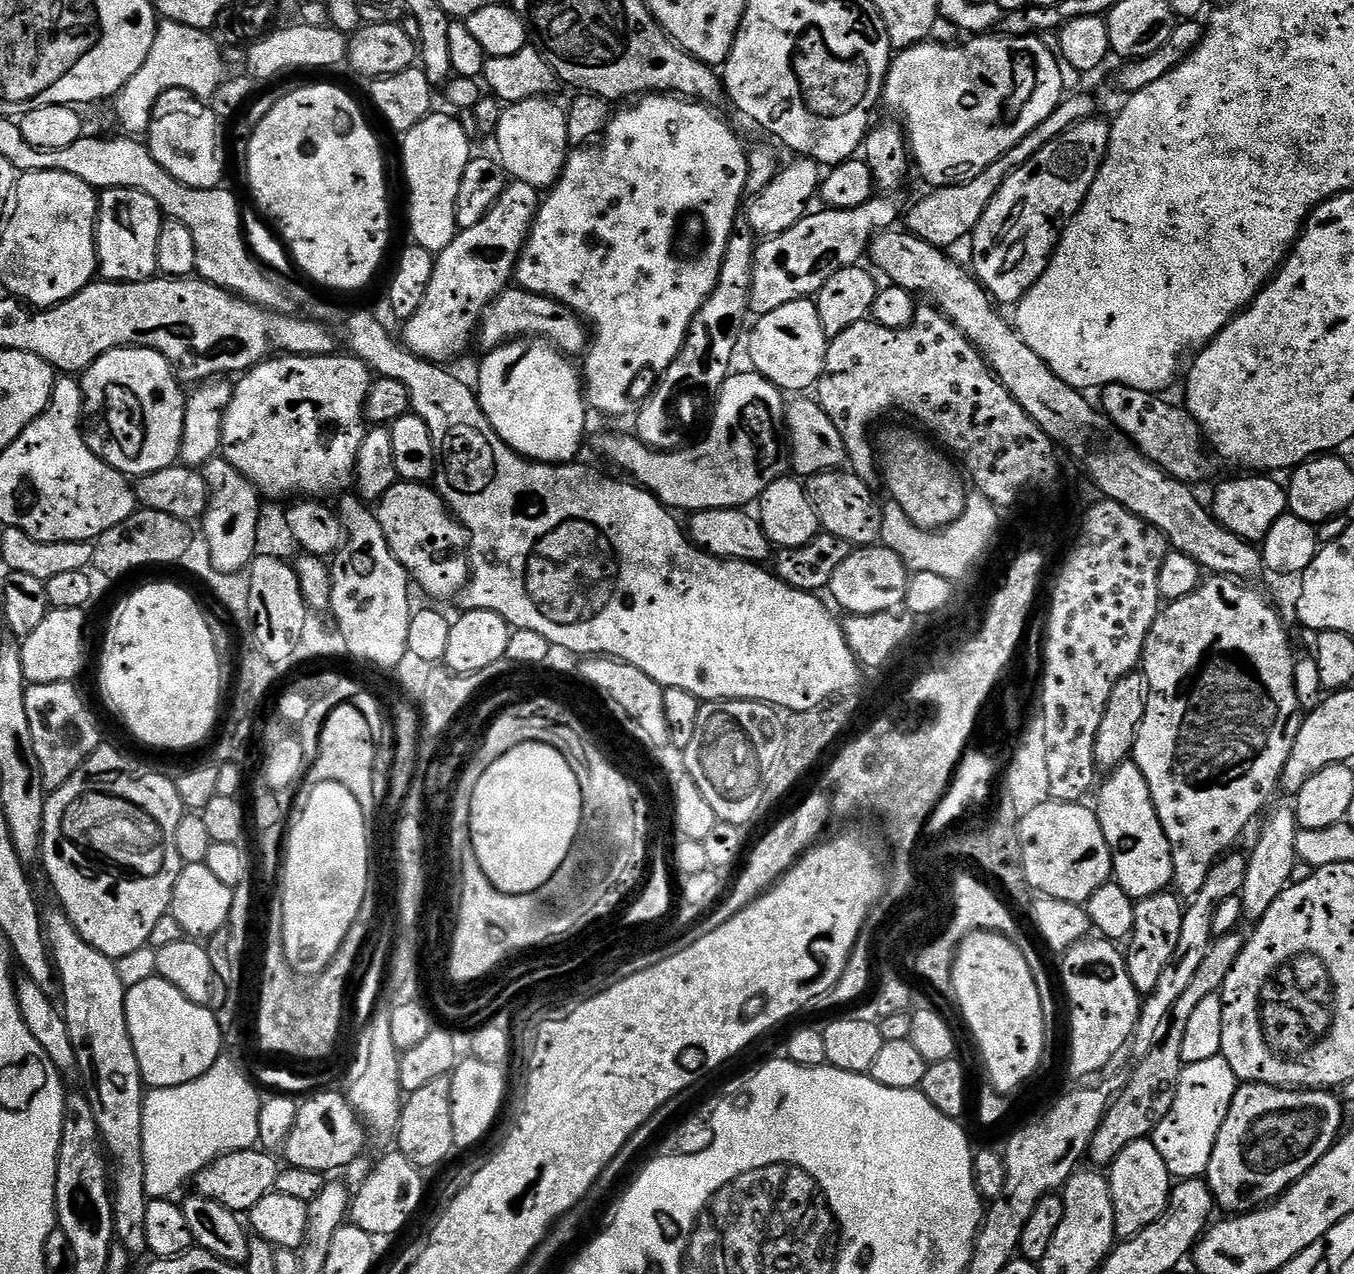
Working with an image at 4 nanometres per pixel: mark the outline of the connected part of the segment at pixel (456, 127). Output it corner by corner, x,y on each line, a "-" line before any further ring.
430,114
418,126
403,133
404,140
404,176
408,179
408,224
412,227
411,239
433,254
438,254
457,234
456,203
458,186
462,186
462,174
469,160
473,159
472,144
468,141
468,132
452,116

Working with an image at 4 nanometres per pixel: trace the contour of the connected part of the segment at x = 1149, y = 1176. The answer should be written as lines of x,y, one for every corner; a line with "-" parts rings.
1151,1139
1130,1142
1130,1146
1126,1146
1126,1150
1122,1150
1122,1154
1112,1161
1107,1177
1116,1211
1117,1237
1137,1236
1168,1209
1174,1177
1168,1172
1166,1163
1152,1145

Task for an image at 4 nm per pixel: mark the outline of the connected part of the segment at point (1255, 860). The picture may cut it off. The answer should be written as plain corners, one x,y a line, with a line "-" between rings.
1291,807
1280,808
1264,824
1260,832
1260,841
1253,846
1248,856
1248,869
1244,879
1244,914
1249,921
1261,920
1270,910
1274,898
1282,894
1285,888
1291,884
1290,872
1297,863
1296,858
1296,834
1298,825
1296,814

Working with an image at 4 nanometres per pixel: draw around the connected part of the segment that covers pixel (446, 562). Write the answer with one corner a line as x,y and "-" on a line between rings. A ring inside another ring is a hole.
398,482
386,490
375,514
394,558
398,558
415,587
417,584
436,600
448,600
463,593
470,579
470,537
464,525
448,511
435,487

